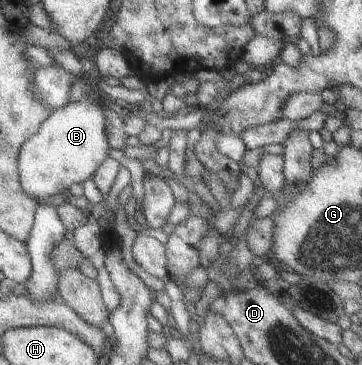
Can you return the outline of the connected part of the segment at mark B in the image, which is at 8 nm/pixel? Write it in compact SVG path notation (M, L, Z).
M84 96L82 100L67 102L62 108L52 111L50 116L40 123L17 152L17 173L20 188L42 205L42 200L62 192L77 182L91 178L96 166L106 158L109 146L104 134L104 114L101 103Z

